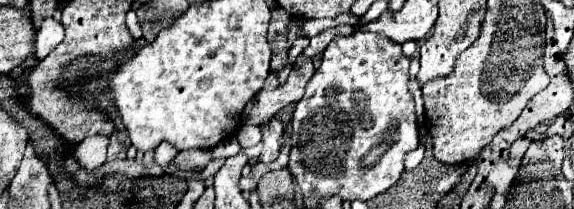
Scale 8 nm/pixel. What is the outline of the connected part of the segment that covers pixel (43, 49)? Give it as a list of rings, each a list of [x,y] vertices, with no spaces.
[[[54,18],[44,20],[42,26],[36,30],[36,56],[38,56],[38,60],[46,58],[48,52],[52,52],[62,40],[64,40],[62,22],[58,22]]]

